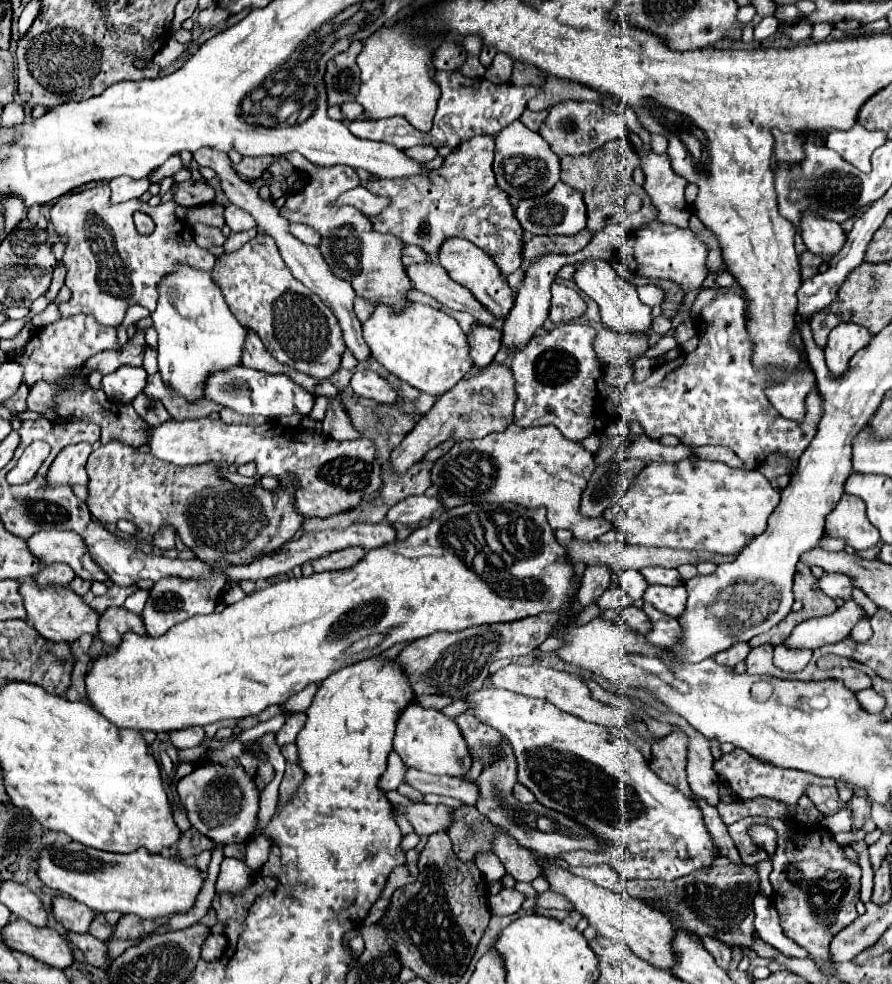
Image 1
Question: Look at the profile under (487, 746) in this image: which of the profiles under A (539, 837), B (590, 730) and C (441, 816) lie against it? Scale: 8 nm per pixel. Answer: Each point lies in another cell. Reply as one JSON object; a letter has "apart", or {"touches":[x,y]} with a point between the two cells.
{"A":{"touches":[498,754]},"B":{"touches":[486,723]},"C":"apart"}

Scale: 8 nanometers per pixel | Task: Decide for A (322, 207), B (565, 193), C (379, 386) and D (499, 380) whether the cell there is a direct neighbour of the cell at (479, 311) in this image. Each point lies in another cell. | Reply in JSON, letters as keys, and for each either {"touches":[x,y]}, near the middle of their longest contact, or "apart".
{"A":{"touches":[407,276]},"B":"apart","C":"apart","D":"apart"}

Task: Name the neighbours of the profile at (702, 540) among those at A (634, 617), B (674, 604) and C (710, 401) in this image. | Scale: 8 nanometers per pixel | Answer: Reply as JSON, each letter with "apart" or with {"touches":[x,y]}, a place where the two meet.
{"A":"apart","B":"apart","C":{"touches":[750,470]}}

